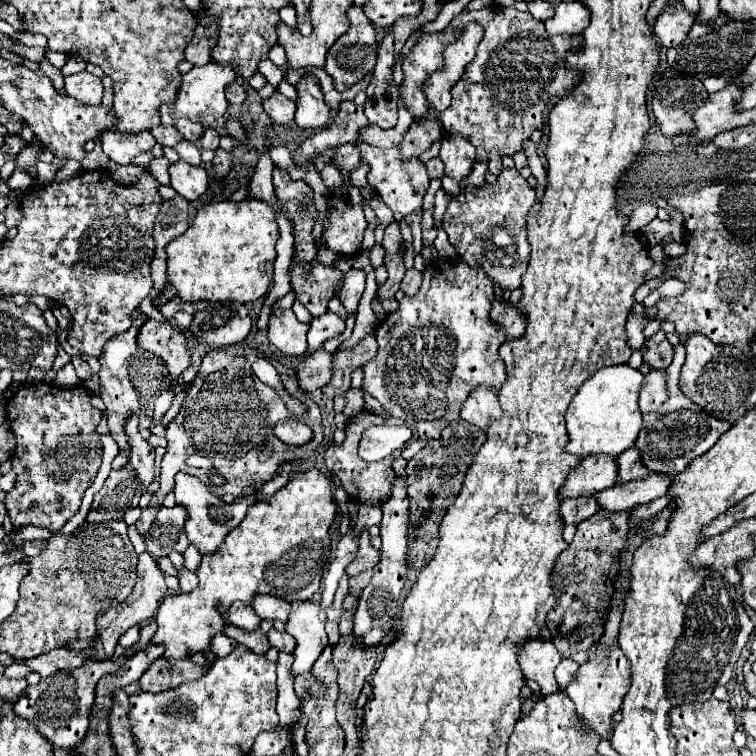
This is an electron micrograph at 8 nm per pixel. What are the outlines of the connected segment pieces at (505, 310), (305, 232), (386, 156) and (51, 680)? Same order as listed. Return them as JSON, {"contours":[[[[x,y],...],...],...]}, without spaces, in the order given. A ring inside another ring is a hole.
{"contours":[[[[493,301],[491,321],[493,321],[495,325],[499,325],[509,339],[523,337],[523,333],[525,333],[525,317],[523,317],[523,315],[517,311],[517,307],[513,307],[511,303]]],[[[295,229],[295,255],[291,269],[297,271],[293,275],[293,291],[313,317],[327,311],[335,287],[343,279],[339,269],[321,265],[315,261],[315,255],[317,247],[309,229]]],[[[361,143],[359,145],[361,149],[361,157],[369,163],[371,171],[367,175],[367,181],[369,185],[381,195],[383,203],[395,213],[395,215],[409,215],[417,209],[421,209],[423,205],[423,195],[429,187],[429,175],[425,171],[425,165],[419,161],[419,159],[411,159],[411,161],[401,161],[401,155],[399,155],[399,149],[393,147],[393,149],[377,149],[377,147],[371,147],[367,143]]],[[[149,623],[141,629],[141,639],[137,645],[133,645],[131,649],[127,649],[125,655],[121,655],[117,661],[109,659],[109,661],[85,661],[81,667],[77,669],[71,669],[71,671],[57,671],[53,673],[53,677],[47,677],[47,679],[41,679],[39,685],[35,687],[27,687],[25,693],[21,693],[19,701],[15,703],[15,713],[33,721],[39,729],[39,733],[43,737],[49,739],[49,743],[53,743],[55,747],[61,747],[61,749],[73,749],[75,745],[79,745],[87,733],[87,727],[89,727],[89,711],[91,711],[91,705],[93,705],[93,699],[95,699],[95,685],[97,681],[105,675],[105,673],[115,673],[127,657],[131,657],[135,651],[143,649],[149,639],[153,637],[157,625],[155,623]]]]}

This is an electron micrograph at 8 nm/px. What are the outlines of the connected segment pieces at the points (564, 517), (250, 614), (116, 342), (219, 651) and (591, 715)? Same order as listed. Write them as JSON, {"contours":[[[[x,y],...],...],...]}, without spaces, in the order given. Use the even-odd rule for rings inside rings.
{"contours":[[[[577,497],[561,501],[561,521],[565,525],[577,525],[597,513],[597,503],[593,497]]],[[[233,603],[229,609],[221,609],[221,613],[225,613],[225,621],[239,627],[239,629],[247,629],[247,631],[253,631],[259,627],[261,619],[255,615],[253,607],[251,605],[245,605],[245,603]]],[[[145,315],[133,319],[133,325],[125,333],[119,333],[117,337],[113,337],[105,343],[105,349],[99,357],[99,363],[101,363],[101,371],[99,371],[101,393],[99,393],[99,397],[107,405],[107,423],[109,423],[109,429],[113,433],[113,439],[117,441],[121,453],[125,453],[125,455],[129,455],[129,445],[127,445],[127,437],[125,437],[123,427],[125,427],[125,421],[131,413],[139,413],[139,399],[137,399],[137,393],[129,381],[127,367],[129,367],[129,357],[137,351],[137,333],[145,321],[147,321]]],[[[217,634],[217,637],[213,637],[213,641],[211,641],[211,651],[217,655],[218,658],[225,657],[229,654],[229,651],[236,647],[238,643],[227,637],[225,634]]],[[[595,643],[589,649],[589,659],[577,671],[575,681],[571,681],[565,689],[567,697],[575,703],[577,713],[581,715],[585,725],[591,725],[603,739],[609,739],[611,717],[621,709],[621,701],[625,697],[625,689],[629,689],[629,661],[621,653],[619,647],[607,647]]]]}

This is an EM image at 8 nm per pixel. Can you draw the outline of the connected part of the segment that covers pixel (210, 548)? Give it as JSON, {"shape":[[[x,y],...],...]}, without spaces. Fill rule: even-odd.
{"shape":[[[185,473],[177,475],[175,497],[177,497],[177,503],[185,505],[185,509],[189,511],[189,519],[185,523],[185,533],[189,537],[189,543],[195,545],[201,555],[203,553],[215,553],[215,549],[225,541],[227,533],[243,521],[247,507],[257,501],[257,497],[251,495],[251,497],[237,497],[233,503],[223,503],[219,497],[211,495],[209,487],[203,485],[197,477],[191,477]]]}

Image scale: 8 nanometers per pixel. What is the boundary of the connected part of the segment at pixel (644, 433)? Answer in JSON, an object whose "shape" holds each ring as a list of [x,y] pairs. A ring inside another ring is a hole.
{"shape":[[[679,343],[675,345],[673,363],[667,367],[667,401],[661,405],[661,409],[653,413],[643,413],[643,427],[637,435],[635,447],[639,449],[643,465],[653,473],[665,473],[665,475],[677,475],[681,473],[691,459],[707,453],[719,437],[729,429],[727,421],[719,421],[711,415],[705,415],[705,411],[699,411],[693,401],[689,401],[677,387],[679,373],[685,361],[685,347]]]}

